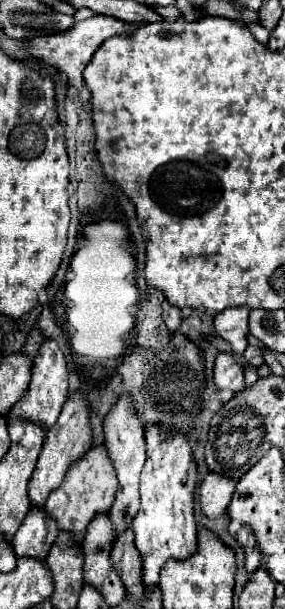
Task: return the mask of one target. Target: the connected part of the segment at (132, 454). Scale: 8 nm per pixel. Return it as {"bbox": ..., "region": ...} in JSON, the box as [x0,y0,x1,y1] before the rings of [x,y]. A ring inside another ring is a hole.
{"bbox":[105,397,145,537],"region":[[[123,397],[113,411],[105,417],[105,449],[109,453],[109,459],[115,467],[117,473],[117,481],[119,481],[119,489],[117,489],[117,497],[115,503],[109,511],[109,519],[113,525],[113,535],[119,537],[119,533],[123,533],[125,529],[131,527],[131,521],[135,519],[135,513],[139,511],[139,473],[143,469],[145,463],[145,437],[143,437],[143,429],[139,419],[135,417],[135,409],[131,399]]]}

